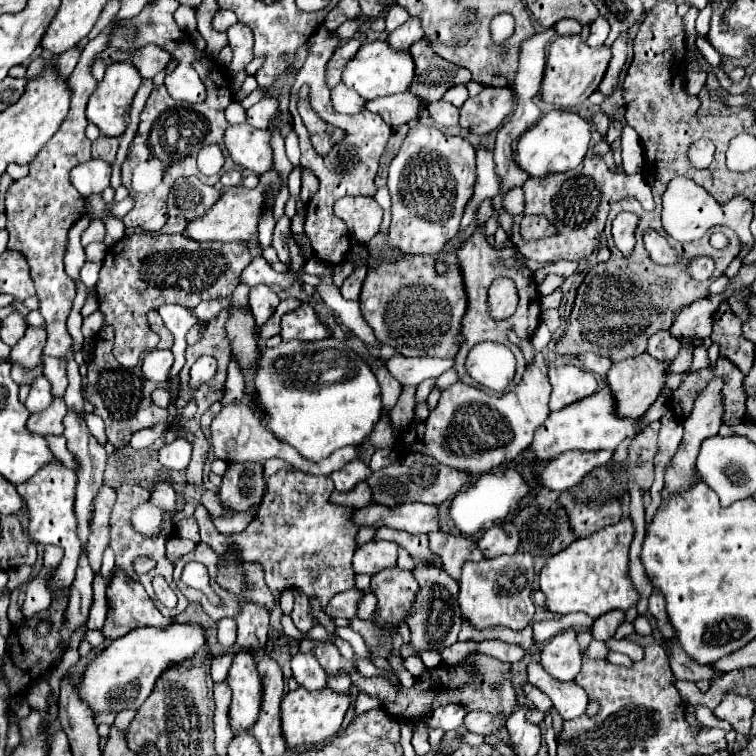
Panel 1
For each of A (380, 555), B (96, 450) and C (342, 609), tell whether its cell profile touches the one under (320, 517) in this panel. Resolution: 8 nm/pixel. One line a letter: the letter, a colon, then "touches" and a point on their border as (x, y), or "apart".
A: touches (351, 563)
B: apart
C: touches (337, 593)

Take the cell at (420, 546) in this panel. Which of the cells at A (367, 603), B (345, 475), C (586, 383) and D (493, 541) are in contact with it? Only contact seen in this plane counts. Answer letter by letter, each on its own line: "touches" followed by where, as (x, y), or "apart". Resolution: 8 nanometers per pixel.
A: apart
B: apart
C: apart
D: apart

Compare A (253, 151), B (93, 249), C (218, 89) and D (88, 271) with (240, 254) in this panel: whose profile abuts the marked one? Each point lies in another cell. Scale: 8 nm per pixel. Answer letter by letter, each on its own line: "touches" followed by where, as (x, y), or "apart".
A: apart
B: touches (104, 254)
C: touches (149, 231)
D: touches (98, 275)

